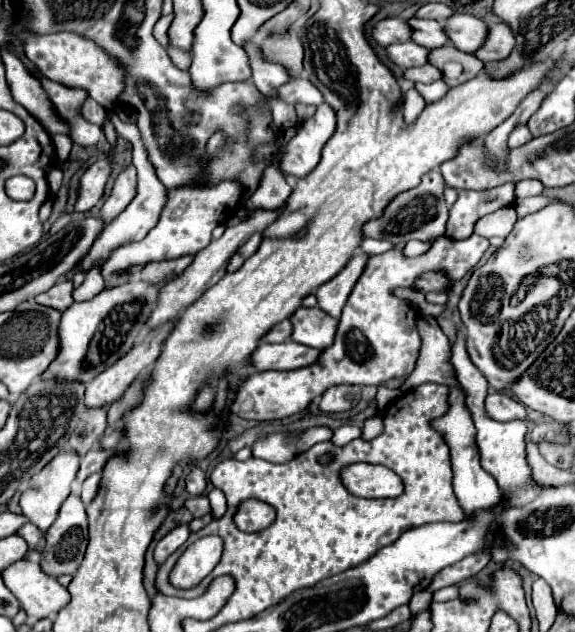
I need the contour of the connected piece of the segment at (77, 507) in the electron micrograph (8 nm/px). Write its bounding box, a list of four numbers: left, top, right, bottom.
[39,494,89,578]

